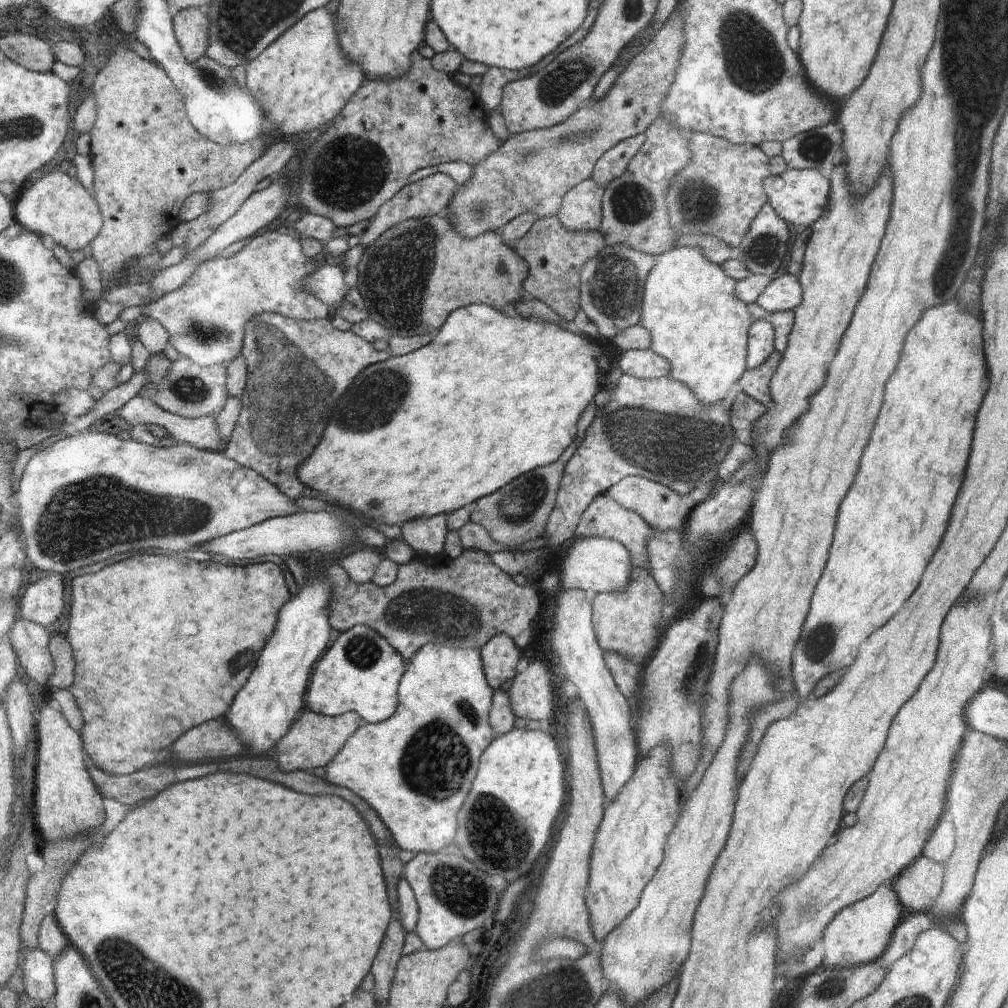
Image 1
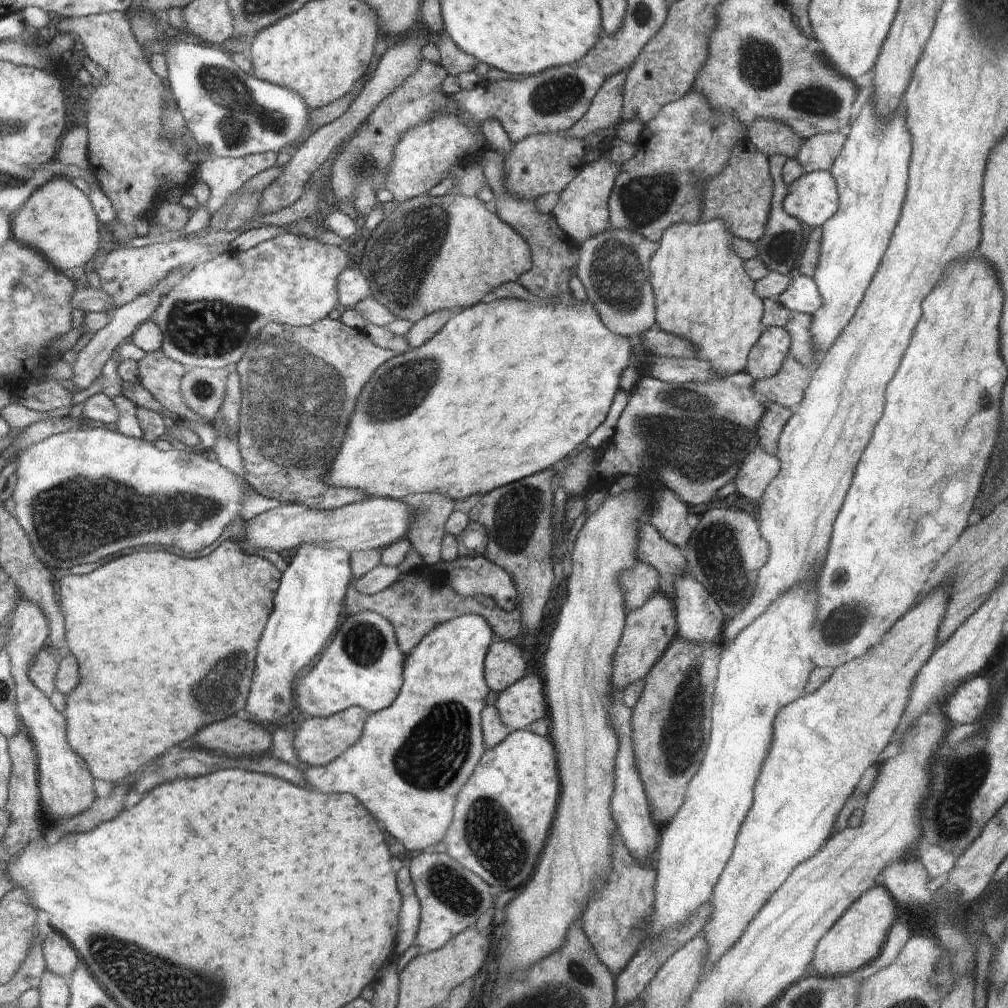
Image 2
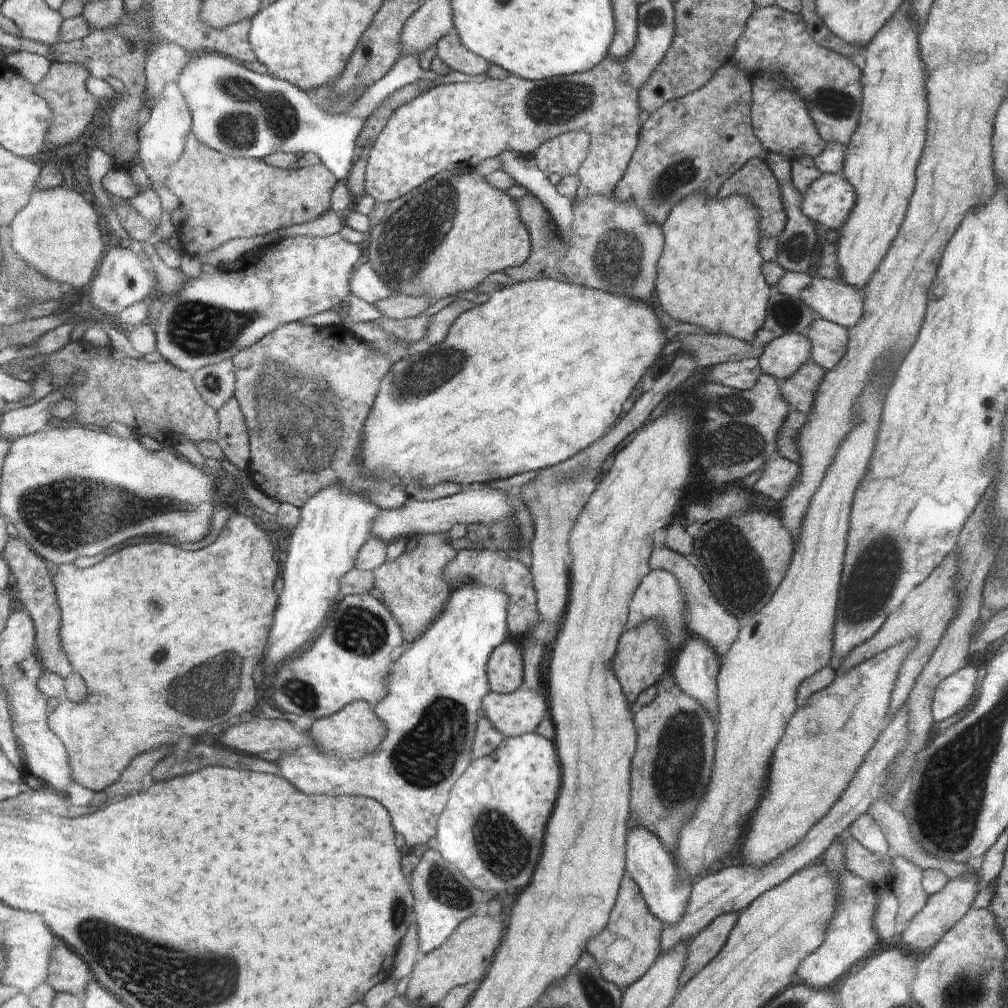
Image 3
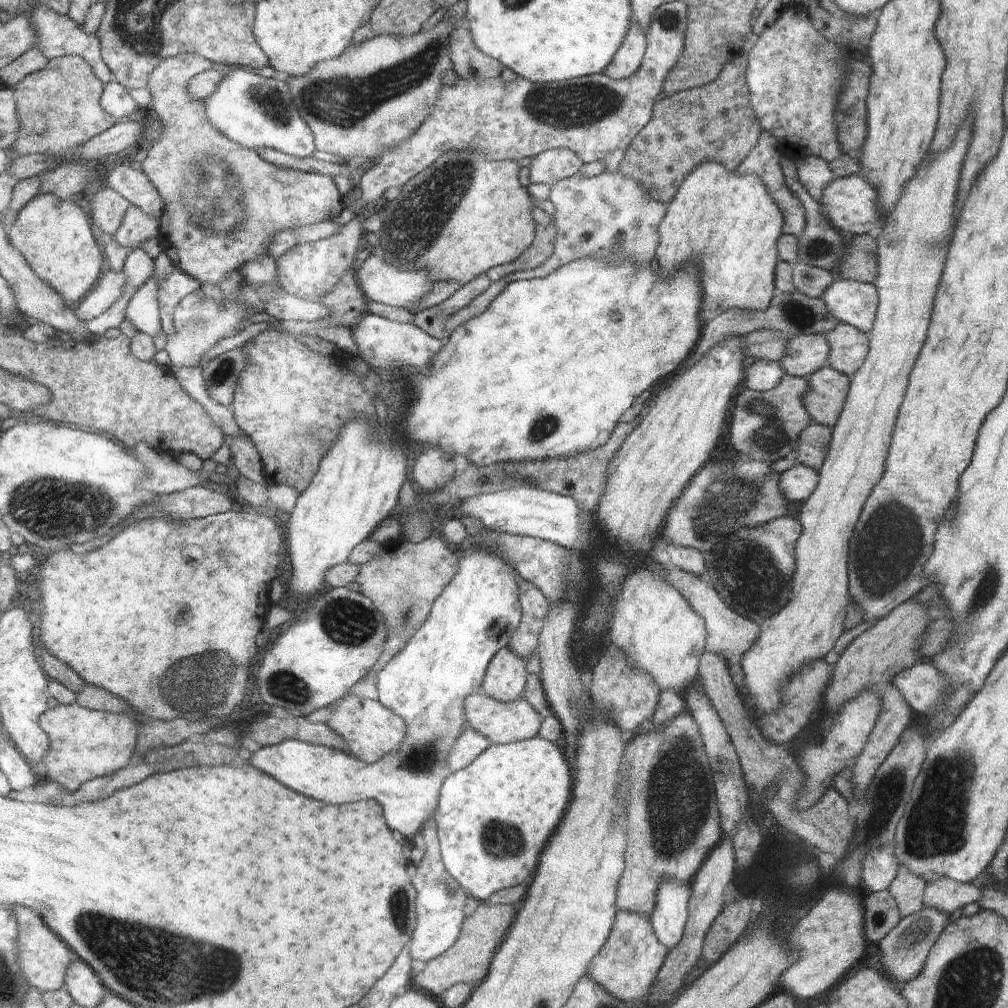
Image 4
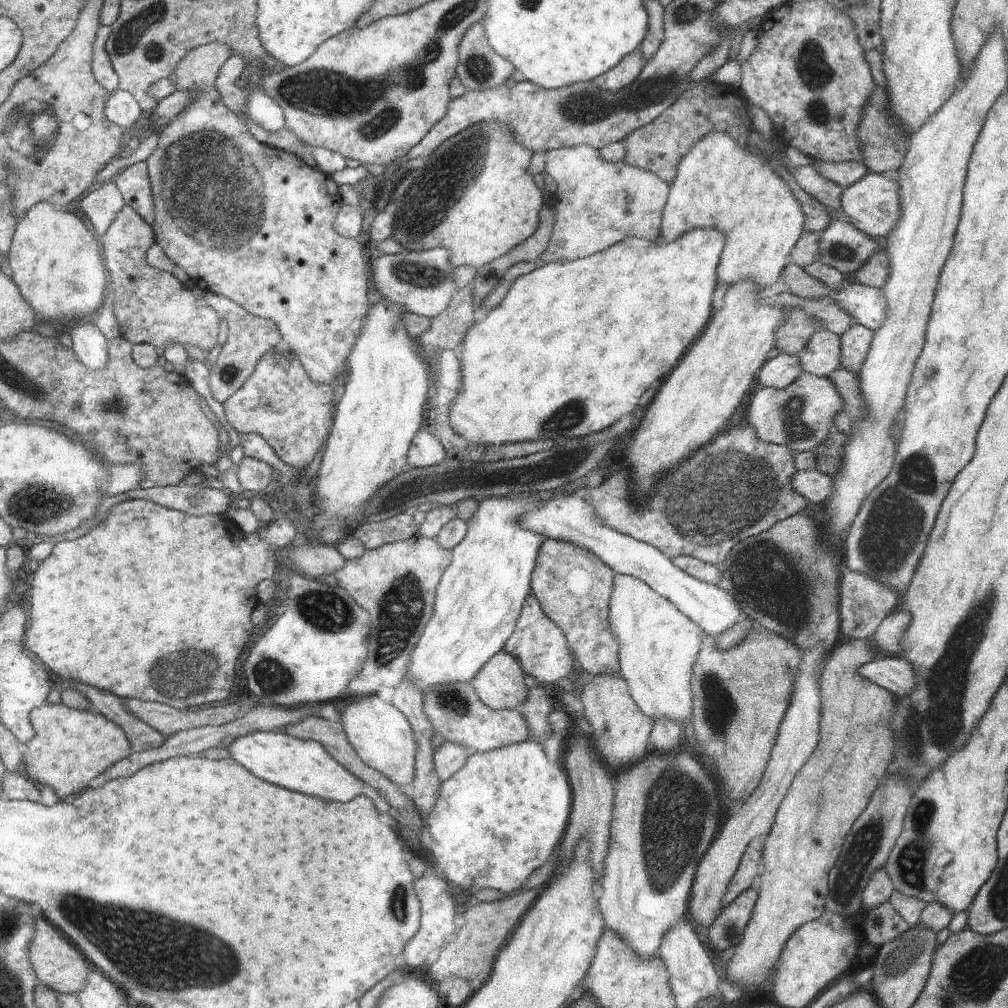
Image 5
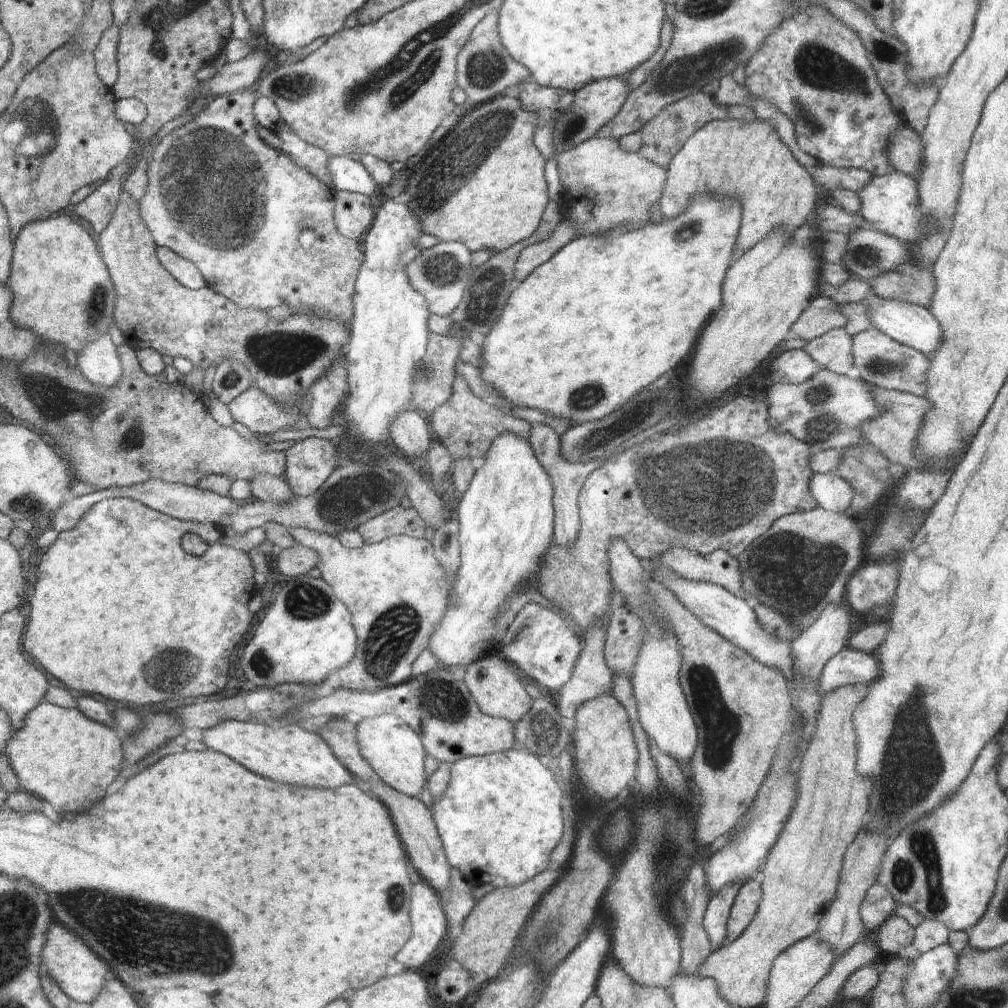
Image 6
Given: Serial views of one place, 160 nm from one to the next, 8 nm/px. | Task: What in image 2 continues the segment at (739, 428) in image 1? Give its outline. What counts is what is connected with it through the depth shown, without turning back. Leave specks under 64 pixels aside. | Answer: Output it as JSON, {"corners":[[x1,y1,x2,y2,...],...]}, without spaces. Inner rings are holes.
{"corners":[[763,399,761,401,765,409,760,420,758,420,758,424,756,424,757,446,764,452,775,455,778,437,782,432,783,426,789,421,794,408]]}

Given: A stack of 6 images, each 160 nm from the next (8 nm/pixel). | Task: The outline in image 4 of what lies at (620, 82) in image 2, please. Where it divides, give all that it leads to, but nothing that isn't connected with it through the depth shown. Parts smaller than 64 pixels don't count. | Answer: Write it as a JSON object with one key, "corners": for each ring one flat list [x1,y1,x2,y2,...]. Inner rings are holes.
{"corners":[[557,148,535,156,530,162,528,176,531,183,542,182,553,185,562,178,574,176,584,164,585,162,582,162,578,154,574,154,572,150]]}

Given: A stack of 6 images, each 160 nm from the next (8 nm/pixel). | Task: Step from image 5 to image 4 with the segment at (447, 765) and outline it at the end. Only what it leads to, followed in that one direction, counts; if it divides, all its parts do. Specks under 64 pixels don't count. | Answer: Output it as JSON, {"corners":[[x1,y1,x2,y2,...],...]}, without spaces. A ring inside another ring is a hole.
{"corners":[[468,727,451,748,447,763,451,772,462,770,464,766,472,764,478,754,482,754,492,743,476,729]]}

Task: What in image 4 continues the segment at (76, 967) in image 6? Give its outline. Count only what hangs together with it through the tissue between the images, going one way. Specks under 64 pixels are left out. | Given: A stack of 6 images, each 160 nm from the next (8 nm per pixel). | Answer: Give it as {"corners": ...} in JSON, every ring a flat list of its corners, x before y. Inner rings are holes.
{"corners":[[20,907,16,910,10,909,17,914,19,931,21,932,19,935,19,955,21,956,22,972,25,973,30,987,34,986,42,992,64,988,68,970,73,964,72,960,76,958,74,952,58,940,57,933,48,930,48,925,38,912,34,912,27,907]]}

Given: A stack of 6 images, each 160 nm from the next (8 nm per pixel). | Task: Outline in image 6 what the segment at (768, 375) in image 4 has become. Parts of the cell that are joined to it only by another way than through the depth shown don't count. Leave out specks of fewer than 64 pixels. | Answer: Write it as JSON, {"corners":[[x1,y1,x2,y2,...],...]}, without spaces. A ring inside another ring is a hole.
{"corners":[[803,350,782,351,773,360,770,379,775,384,801,384,809,380,819,365]]}

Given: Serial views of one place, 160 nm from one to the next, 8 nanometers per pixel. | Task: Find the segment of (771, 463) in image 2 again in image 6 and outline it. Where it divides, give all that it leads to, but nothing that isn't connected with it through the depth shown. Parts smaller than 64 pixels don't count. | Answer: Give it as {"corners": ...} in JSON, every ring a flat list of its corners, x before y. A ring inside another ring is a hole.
{"corners":[[836,472,814,473,809,490,817,507,834,513,846,513,853,498,852,488]]}

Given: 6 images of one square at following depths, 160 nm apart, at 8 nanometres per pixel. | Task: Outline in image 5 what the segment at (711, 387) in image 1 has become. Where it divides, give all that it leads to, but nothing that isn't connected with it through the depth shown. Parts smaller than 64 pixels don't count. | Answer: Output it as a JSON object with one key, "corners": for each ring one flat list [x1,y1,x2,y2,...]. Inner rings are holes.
{"corners":[[715,131,702,136,681,160,677,179,669,185,660,235,674,242,694,228,716,228,726,234,719,266,722,284,754,280,762,291,774,286,790,263,789,256,804,232,804,212,792,186,772,165,729,133]]}

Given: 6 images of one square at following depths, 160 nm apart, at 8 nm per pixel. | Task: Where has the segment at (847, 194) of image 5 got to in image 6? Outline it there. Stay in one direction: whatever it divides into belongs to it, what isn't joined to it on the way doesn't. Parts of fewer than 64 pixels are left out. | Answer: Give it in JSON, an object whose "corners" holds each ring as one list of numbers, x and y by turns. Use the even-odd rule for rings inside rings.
{"corners":[[894,170,883,176,874,176,869,184,857,193,857,196,860,197,862,205,858,213,862,220,867,221,874,230,895,237,906,244,912,244,925,237,929,226,932,225,931,221,926,221,919,212,917,180,912,175]]}

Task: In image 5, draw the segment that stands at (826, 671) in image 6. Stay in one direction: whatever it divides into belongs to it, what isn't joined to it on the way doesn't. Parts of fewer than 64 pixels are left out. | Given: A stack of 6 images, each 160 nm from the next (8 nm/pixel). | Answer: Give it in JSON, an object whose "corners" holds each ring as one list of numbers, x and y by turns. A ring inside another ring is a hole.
{"corners":[[874,658,858,666,858,674,890,692,896,698,908,696,914,690,914,672,908,660,902,658]]}

